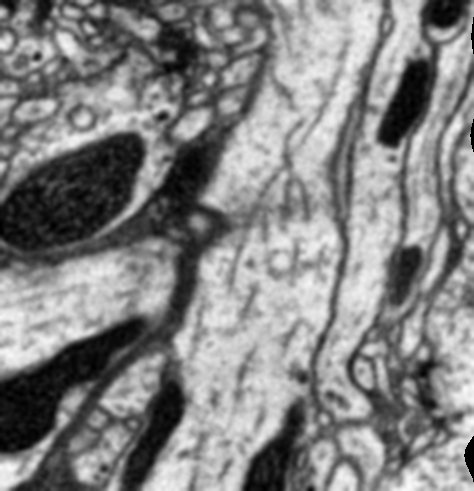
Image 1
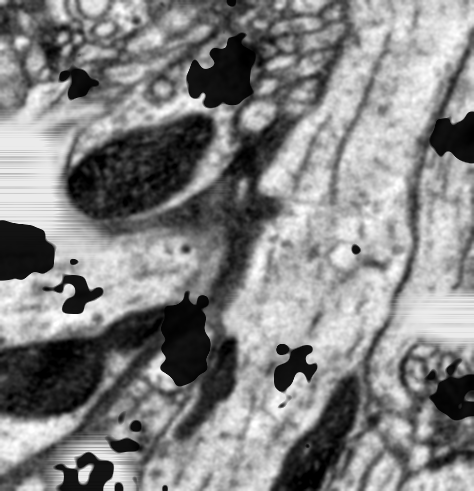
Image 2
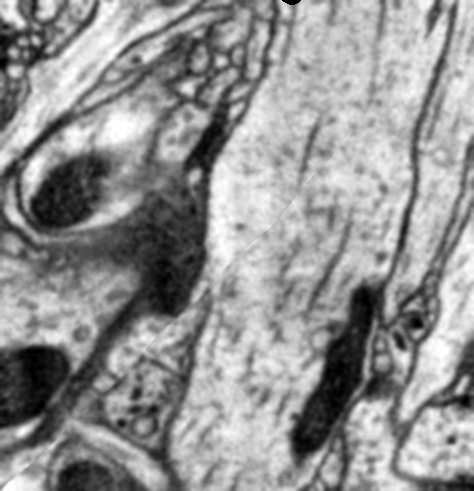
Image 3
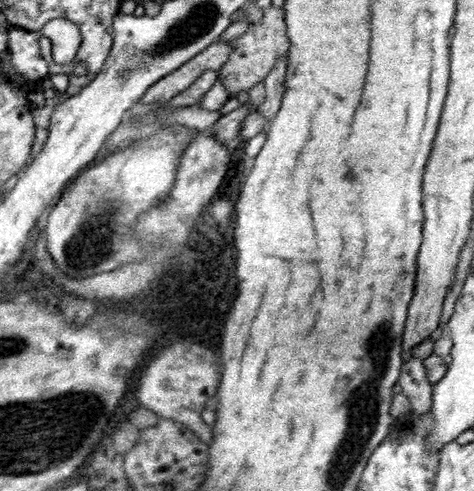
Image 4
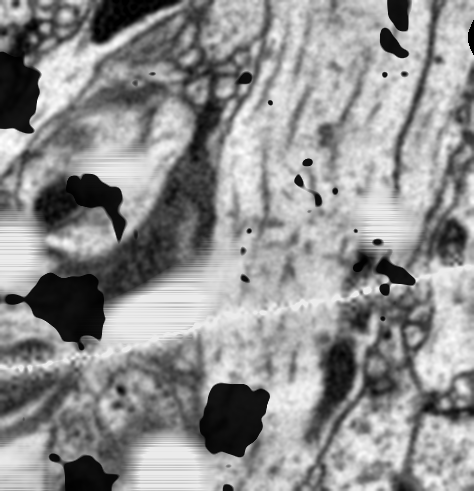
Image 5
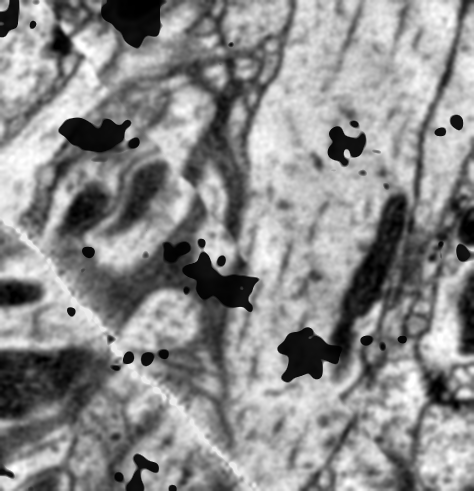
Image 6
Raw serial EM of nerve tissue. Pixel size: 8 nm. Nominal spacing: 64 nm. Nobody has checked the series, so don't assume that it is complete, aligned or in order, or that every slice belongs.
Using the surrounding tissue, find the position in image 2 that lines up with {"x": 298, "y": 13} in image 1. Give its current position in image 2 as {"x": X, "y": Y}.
{"x": 389, "y": 9}

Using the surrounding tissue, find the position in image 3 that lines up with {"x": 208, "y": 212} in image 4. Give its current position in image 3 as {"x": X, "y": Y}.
{"x": 179, "y": 179}

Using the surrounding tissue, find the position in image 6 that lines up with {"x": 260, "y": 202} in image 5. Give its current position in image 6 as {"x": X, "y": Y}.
{"x": 283, "y": 184}

